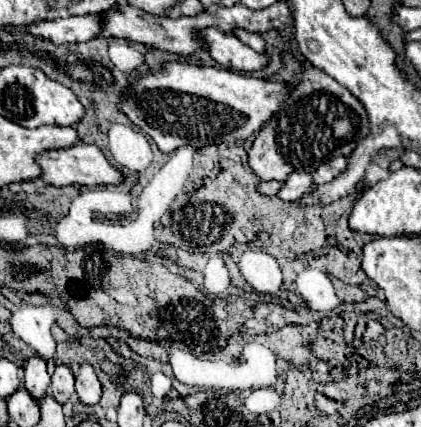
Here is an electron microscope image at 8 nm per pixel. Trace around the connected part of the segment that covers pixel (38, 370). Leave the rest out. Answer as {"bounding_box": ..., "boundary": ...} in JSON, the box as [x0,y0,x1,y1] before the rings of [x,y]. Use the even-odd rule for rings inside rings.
{"bounding_box":[23,356,51,400],"boundary":[[[33,356],[33,358],[27,360],[27,364],[23,368],[25,368],[23,386],[31,392],[31,396],[41,400],[47,394],[47,388],[49,388],[49,382],[51,382],[51,376],[47,374],[45,360],[39,358],[39,356]]]}

